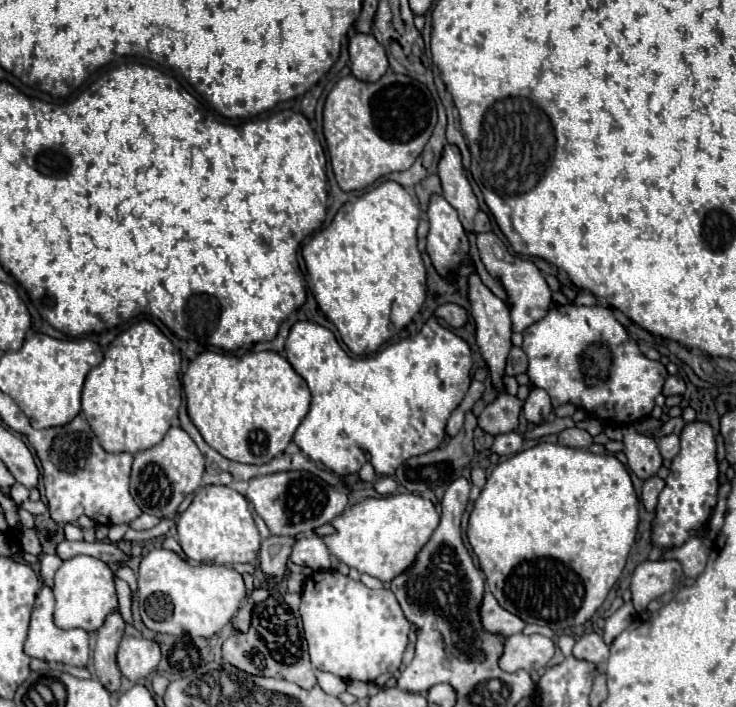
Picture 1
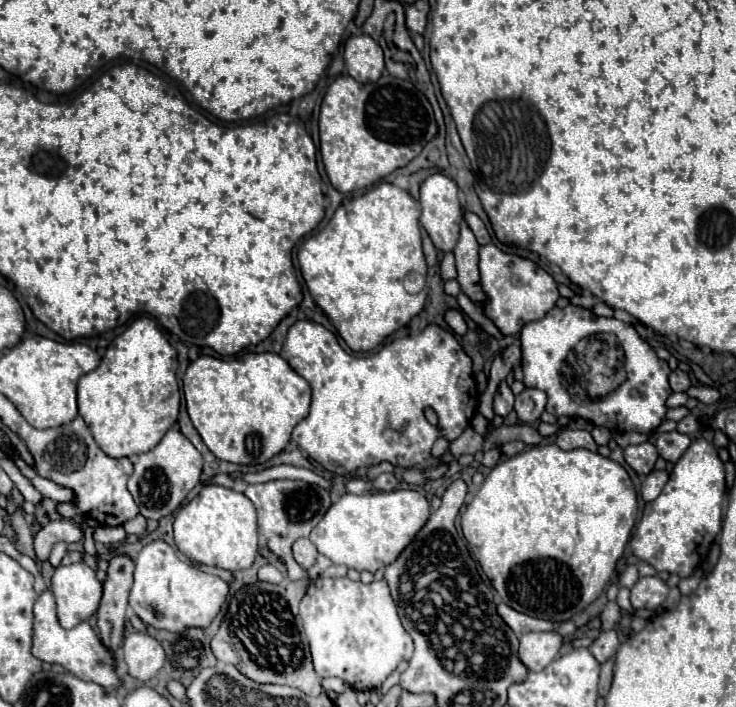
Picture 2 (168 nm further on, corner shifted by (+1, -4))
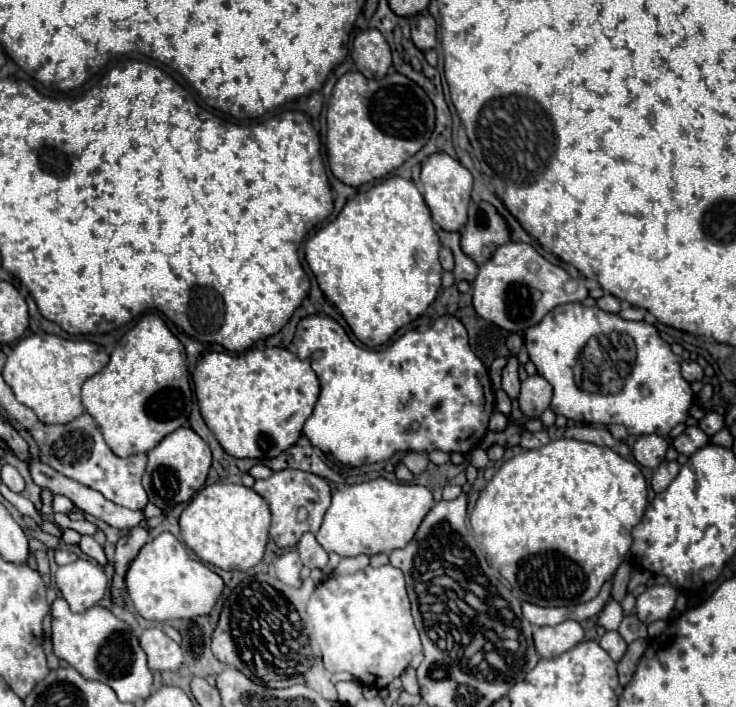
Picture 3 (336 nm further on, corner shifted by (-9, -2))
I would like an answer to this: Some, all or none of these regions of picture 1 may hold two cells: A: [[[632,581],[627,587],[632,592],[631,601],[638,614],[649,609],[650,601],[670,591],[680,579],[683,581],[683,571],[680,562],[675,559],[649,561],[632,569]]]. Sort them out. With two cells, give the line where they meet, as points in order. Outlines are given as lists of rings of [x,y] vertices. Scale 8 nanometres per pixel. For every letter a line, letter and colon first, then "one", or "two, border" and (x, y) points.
A: one

